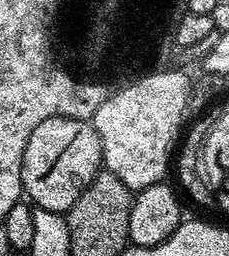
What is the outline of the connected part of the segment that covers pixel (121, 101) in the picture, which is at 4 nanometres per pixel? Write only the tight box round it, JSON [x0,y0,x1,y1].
[90,68,192,190]

